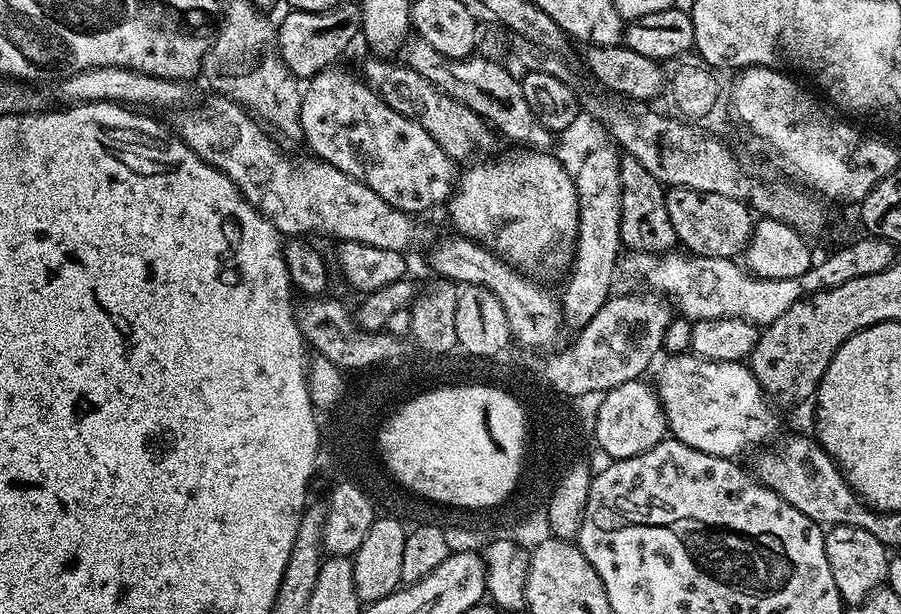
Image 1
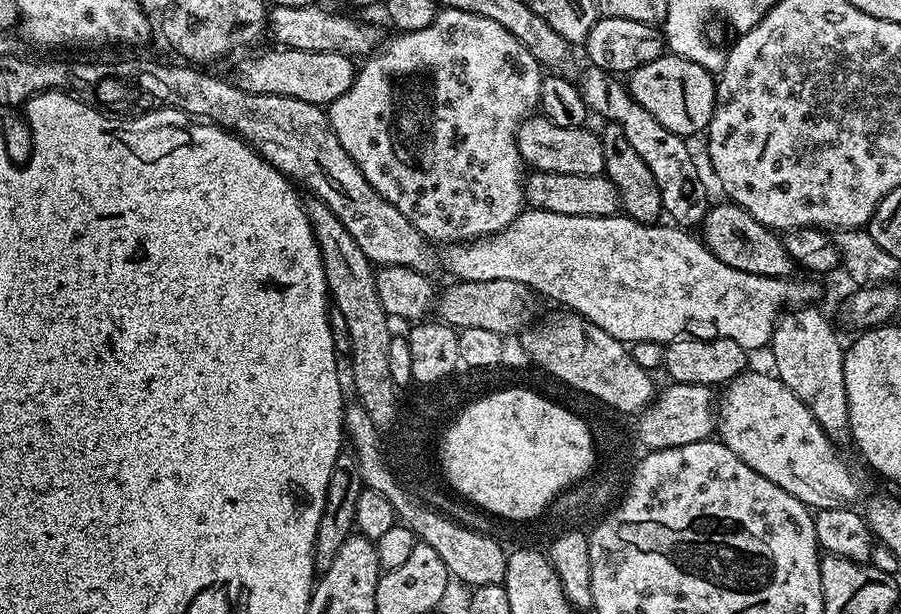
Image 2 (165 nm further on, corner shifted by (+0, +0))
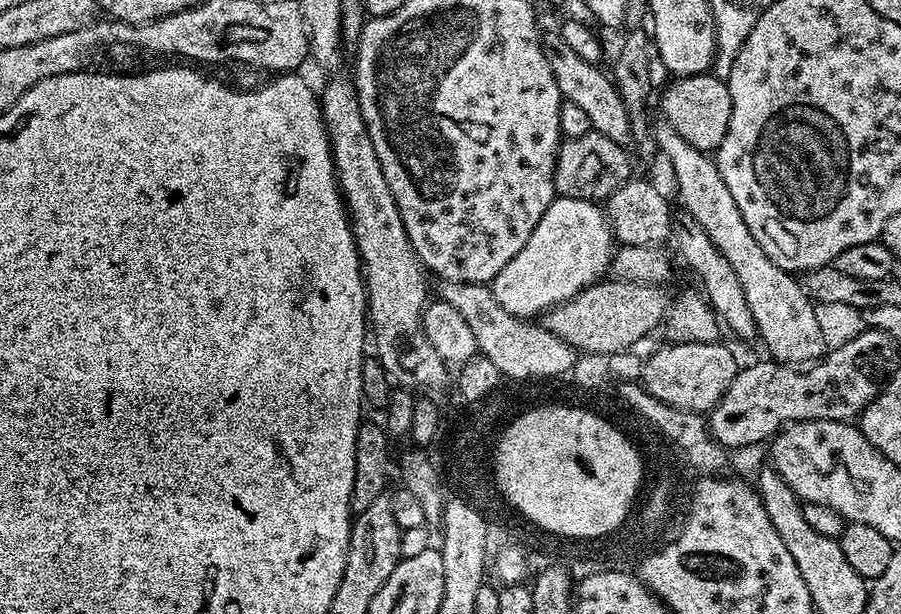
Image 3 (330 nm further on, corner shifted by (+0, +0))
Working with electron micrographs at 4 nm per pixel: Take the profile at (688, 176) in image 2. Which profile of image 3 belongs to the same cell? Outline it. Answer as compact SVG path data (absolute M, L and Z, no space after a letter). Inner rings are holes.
M685 210L675 217L675 240L681 258L688 263L689 270L700 279L701 286L699 285L699 287L723 325L727 329L729 327L738 339L755 341L758 333L754 314L750 314L750 306L746 306L746 293L742 290L742 282L738 282L738 274L734 274L734 266L730 266L730 262L726 262L726 258L710 240L710 234L706 234L704 227Z

